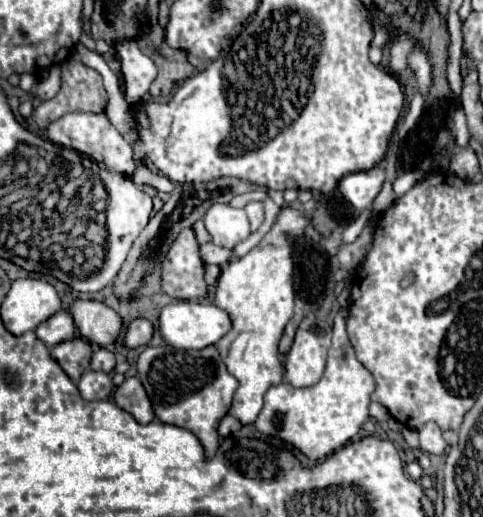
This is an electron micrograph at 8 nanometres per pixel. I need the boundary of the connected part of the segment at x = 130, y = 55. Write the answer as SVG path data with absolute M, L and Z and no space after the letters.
M128 38L116 44L116 52L122 62L122 74L126 84L126 100L136 104L146 98L152 80L156 78L154 62L144 56L136 44L136 40Z

